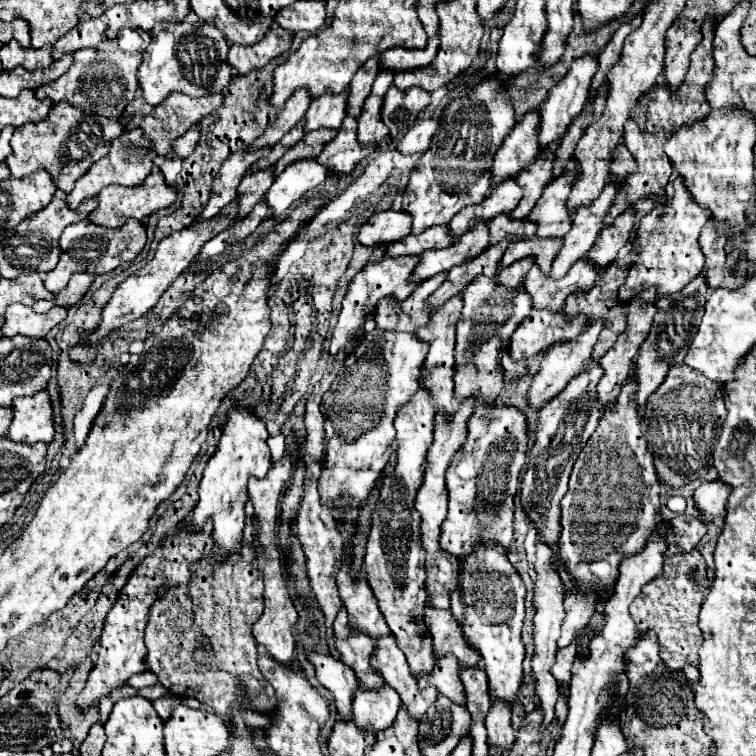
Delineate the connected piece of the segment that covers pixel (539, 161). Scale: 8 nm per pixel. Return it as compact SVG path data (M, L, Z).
M558 142L552 144L552 148L548 148L548 152L542 152L532 164L528 164L528 172L522 172L516 178L516 182L524 190L524 194L520 198L520 204L512 212L512 220L524 220L528 216L528 212L532 212L532 208L534 208L536 200L540 198L540 192L544 190L548 180L552 180L552 160L554 160L556 148L558 148Z

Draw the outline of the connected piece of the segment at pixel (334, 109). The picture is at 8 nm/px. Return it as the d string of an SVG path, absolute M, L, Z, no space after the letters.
M348 88L340 94L334 94L332 90L328 90L322 96L314 98L306 112L306 130L340 128L340 124L346 116L348 92L350 92Z

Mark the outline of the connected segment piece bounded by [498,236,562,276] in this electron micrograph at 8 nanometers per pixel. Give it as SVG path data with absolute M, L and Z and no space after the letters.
M534 236L532 240L518 240L512 242L502 260L500 260L500 270L522 260L522 258L532 258L534 264L540 266L540 270L548 276L550 272L550 264L552 264L552 256L556 256L556 248L560 248L562 240L540 240L538 236Z

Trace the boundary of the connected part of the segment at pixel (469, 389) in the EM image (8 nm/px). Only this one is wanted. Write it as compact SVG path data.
M480 276L480 280L476 280L476 284L470 284L464 292L462 292L462 300L464 300L464 308L462 308L462 316L460 322L456 326L456 364L454 364L454 396L458 402L476 396L480 400L484 400L486 404L494 404L494 400L502 394L504 390L504 370L500 360L500 354L508 348L508 340L514 334L514 330L520 326L520 322L530 314L532 310L532 300L528 300L528 296L524 296L524 286L516 288L516 290L508 290L504 286L496 286L494 278L486 278Z

